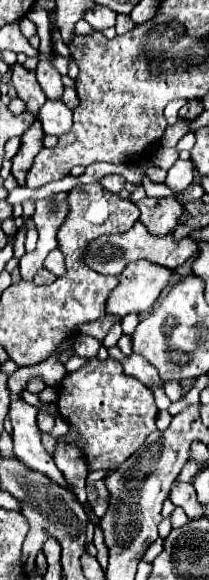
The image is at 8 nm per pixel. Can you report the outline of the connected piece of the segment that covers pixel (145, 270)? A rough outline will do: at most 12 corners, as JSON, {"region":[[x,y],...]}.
{"region":[[132,261],[108,297],[121,320],[152,307],[172,271]]}

